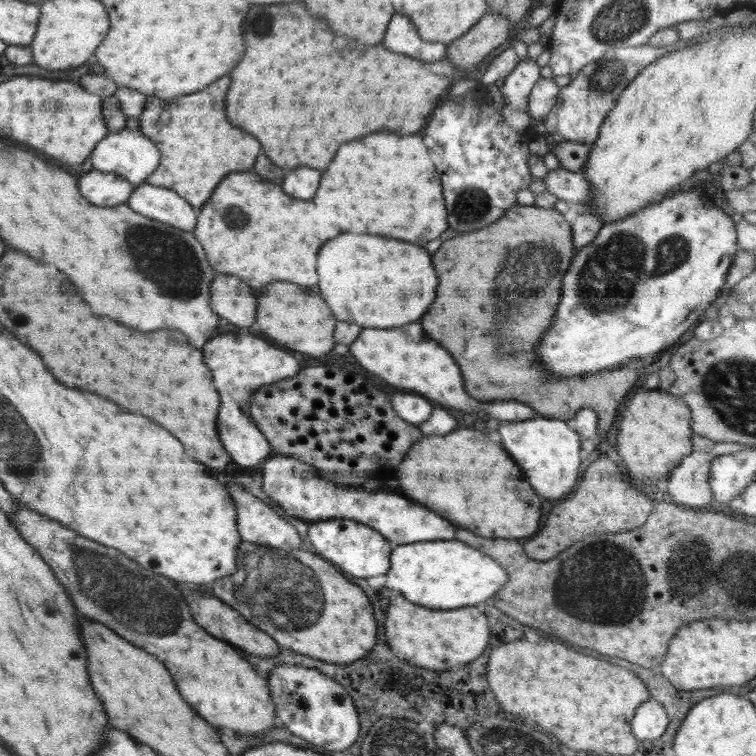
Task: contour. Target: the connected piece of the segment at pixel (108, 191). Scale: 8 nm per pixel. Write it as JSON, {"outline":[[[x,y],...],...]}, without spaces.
{"outline":[[[88,172],[78,180],[78,188],[86,200],[98,206],[116,206],[126,203],[136,186],[114,173]]]}

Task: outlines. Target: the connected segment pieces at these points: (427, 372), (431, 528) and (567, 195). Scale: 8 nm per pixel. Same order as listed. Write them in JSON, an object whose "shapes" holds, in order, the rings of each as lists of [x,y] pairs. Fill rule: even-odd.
{"shapes":[[[[412,322],[402,328],[364,328],[350,344],[349,352],[366,370],[386,380],[388,384],[404,388],[404,392],[410,390],[426,397],[436,406],[464,410],[470,402],[470,396],[464,392],[461,370],[454,357],[436,340],[426,336],[420,322]]],[[[272,455],[265,460],[263,490],[287,515],[308,522],[328,519],[357,520],[385,536],[394,547],[422,541],[452,540],[456,534],[454,526],[448,520],[440,518],[414,500],[408,502],[400,496],[400,490],[395,493],[376,490],[373,493],[366,492],[361,486],[337,487],[322,480],[310,464],[287,456]]],[[[564,168],[548,171],[542,178],[546,191],[566,201],[567,204],[588,205],[594,198],[592,183],[585,179],[582,172],[572,172]]]]}

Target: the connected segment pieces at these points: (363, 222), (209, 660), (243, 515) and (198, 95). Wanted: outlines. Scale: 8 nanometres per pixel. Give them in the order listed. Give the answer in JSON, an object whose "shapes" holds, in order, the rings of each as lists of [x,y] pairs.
{"shapes":[[[[378,132],[344,144],[322,174],[312,202],[318,206],[308,214],[318,222],[320,232],[336,232],[330,224],[334,220],[342,232],[382,234],[426,246],[448,228],[440,176],[420,136]]],[[[20,501],[16,504],[18,509],[9,520],[50,566],[56,580],[68,588],[66,594],[74,602],[78,616],[100,620],[133,646],[158,659],[173,676],[186,703],[216,729],[259,737],[278,724],[276,706],[264,676],[240,657],[236,648],[214,638],[192,620],[176,584],[164,576],[158,576],[156,582],[154,572],[122,556],[116,548],[88,540]]],[[[228,482],[228,492],[238,510],[238,532],[242,541],[258,543],[286,551],[300,549],[302,539],[296,528],[274,512],[243,486]]],[[[222,76],[214,84],[189,95],[170,100],[148,97],[145,109],[138,117],[139,130],[155,142],[162,158],[146,182],[169,188],[192,206],[200,208],[226,174],[252,168],[260,154],[260,142],[226,120],[224,98],[230,82],[230,76]]]]}

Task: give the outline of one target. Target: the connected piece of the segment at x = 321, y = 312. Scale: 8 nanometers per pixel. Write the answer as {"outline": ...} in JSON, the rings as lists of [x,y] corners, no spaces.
{"outline":[[[275,282],[266,285],[261,291],[262,296],[258,298],[258,308],[256,308],[256,320],[250,328],[252,334],[258,334],[258,332],[266,334],[268,338],[274,338],[286,344],[286,348],[292,348],[295,354],[304,352],[314,357],[321,357],[334,348],[332,332],[334,332],[336,318],[332,316],[326,302],[320,296],[316,296],[320,294],[317,285],[302,290],[302,286],[297,284]]]}

